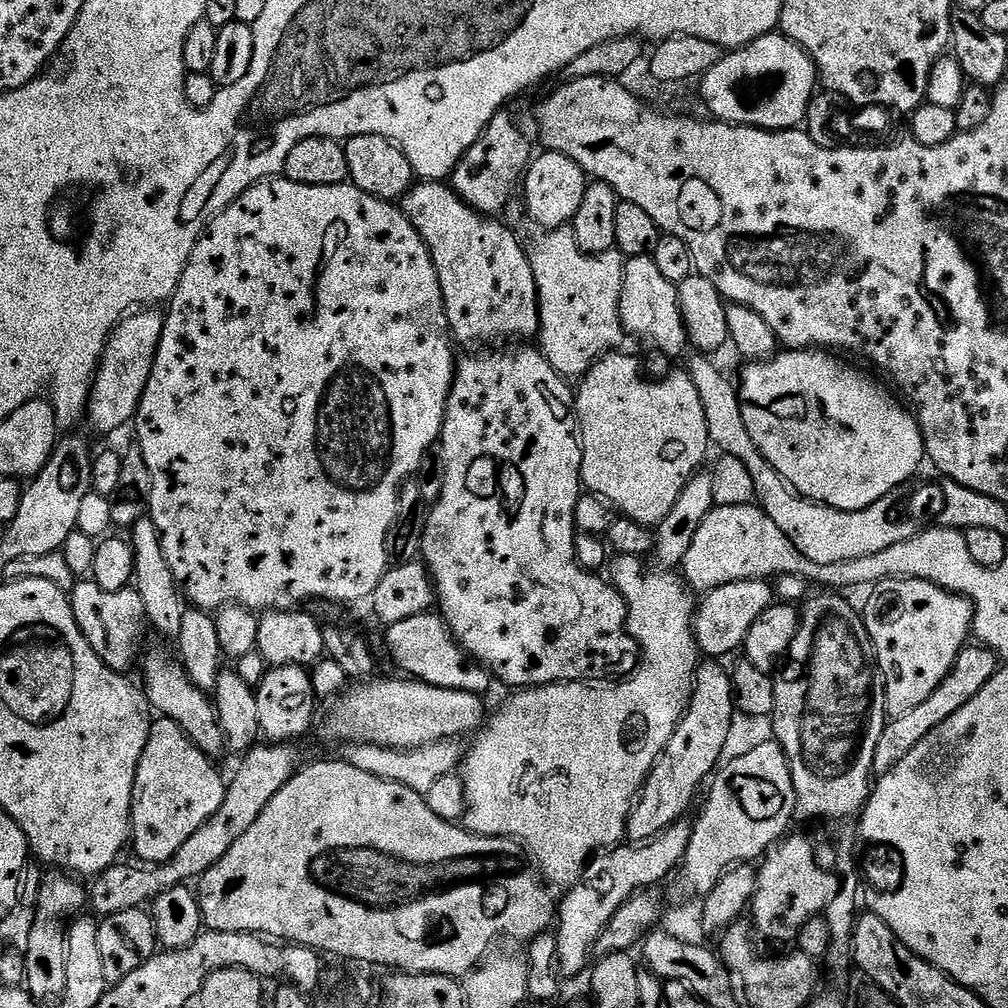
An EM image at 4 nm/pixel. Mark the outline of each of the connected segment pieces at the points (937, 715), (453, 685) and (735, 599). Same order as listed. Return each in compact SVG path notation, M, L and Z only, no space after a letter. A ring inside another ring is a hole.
M965 646L961 650L951 674L940 683L938 690L934 690L934 694L930 694L930 698L926 698L926 702L922 702L922 706L914 706L910 714L902 714L885 723L882 738L878 738L878 746L874 750L872 767L877 773L883 774L898 766L898 762L902 762L906 754L910 754L910 750L914 750L914 746L918 746L918 742L930 734L930 730L942 726L946 718L958 714L958 710L962 710L962 706L966 706L966 702L970 702L970 698L974 698L974 694L978 694L978 690L982 690L990 678L994 678L998 670L997 653L983 646L972 647Z
M425 614L406 618L402 622L387 625L388 652L396 659L401 673L429 684L452 691L468 691L479 694L486 693L488 687L494 684L494 677L479 660L468 655L464 647L458 643L444 617L439 614Z
M739 580L718 586L699 601L694 617L697 648L708 658L725 658L731 652L739 653L746 634L750 634L750 626L754 626L773 603L774 588L768 580Z

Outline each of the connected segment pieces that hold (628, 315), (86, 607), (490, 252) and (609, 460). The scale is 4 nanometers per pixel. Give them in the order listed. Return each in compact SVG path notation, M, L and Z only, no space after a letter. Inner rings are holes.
M630 256L624 262L624 281L620 299L620 322L625 333L645 340L652 348L657 348L664 356L685 355L684 348L689 347L688 331L684 328L684 319L680 313L680 294L677 285L670 283L658 271L658 266L651 256Z
M93 580L77 581L70 592L69 600L74 610L75 621L91 648L108 668L121 674L131 668L148 631L142 596L133 587L122 591L104 591Z
M416 182L413 183L405 196L399 201L398 207L404 213L404 217L411 222L420 232L422 242L428 248L429 254L436 267L438 274L438 282L442 290L442 298L444 299L444 312L448 315L448 327L451 335L454 337L455 343L460 344L476 344L472 346L488 346L491 340L520 340L516 342L528 342L528 340L537 335L540 331L540 302L536 295L536 283L534 282L534 270L529 253L524 252L524 248L520 245L520 240L507 228L504 224L499 224L499 219L489 218L487 215L474 211L469 204L465 204L460 195L444 182Z
M620 350L613 351L611 354L605 354L593 364L592 368L579 381L578 391L574 396L574 415L578 425L578 439L580 448L584 451L582 458L582 466L580 467L580 478L583 487L587 489L591 495L600 497L601 500L607 502L621 517L633 520L639 524L647 524L649 526L658 526L666 518L666 514L670 514L670 510L674 510L674 502L678 502L678 498L682 494L682 490L688 484L690 477L695 476L701 471L704 455L710 449L710 441L708 438L708 427L706 426L706 410L702 410L702 398L698 398L698 390L694 386L692 377L683 371L676 372L673 376L668 376L665 380L644 380L644 376L640 373L640 364L632 356L623 356Z

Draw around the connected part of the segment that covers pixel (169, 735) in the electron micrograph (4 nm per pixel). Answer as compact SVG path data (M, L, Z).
M160 718L153 723L146 750L142 750L142 758L138 762L132 791L130 844L133 849L136 847L136 852L145 860L145 865L157 866L172 860L190 836L222 806L226 780L220 777L219 770L212 764L215 764L213 757L198 750L198 746L175 722Z

